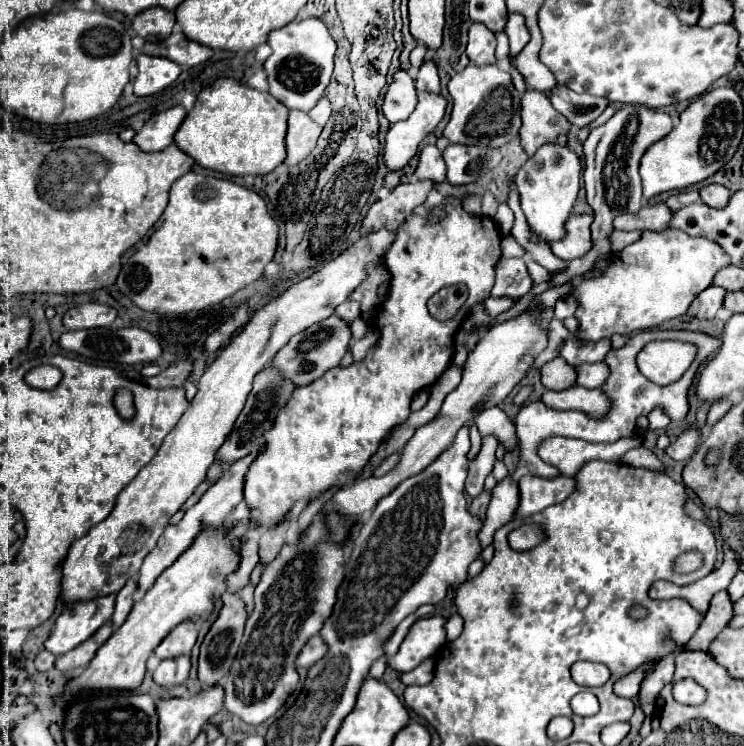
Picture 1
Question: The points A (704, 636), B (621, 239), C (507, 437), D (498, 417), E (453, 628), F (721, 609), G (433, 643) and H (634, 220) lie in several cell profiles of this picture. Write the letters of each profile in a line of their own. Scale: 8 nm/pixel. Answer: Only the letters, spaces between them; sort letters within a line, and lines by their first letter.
A F
B
C D
E
G
H

